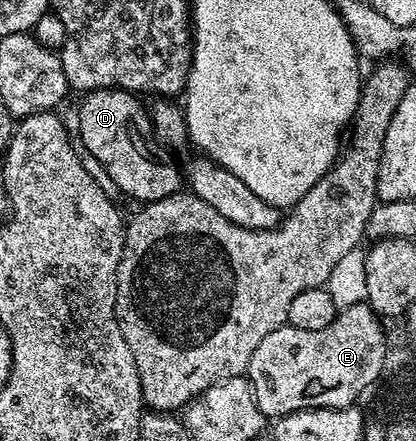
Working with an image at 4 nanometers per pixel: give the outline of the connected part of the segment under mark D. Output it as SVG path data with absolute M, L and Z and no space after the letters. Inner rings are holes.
M114 88L91 90L84 95L77 110L77 130L81 133L80 145L85 154L95 156L99 164L115 180L127 199L138 198L138 203L158 202L178 193L183 186L183 174L168 158L166 147L151 133L151 118L141 107L136 93Z

